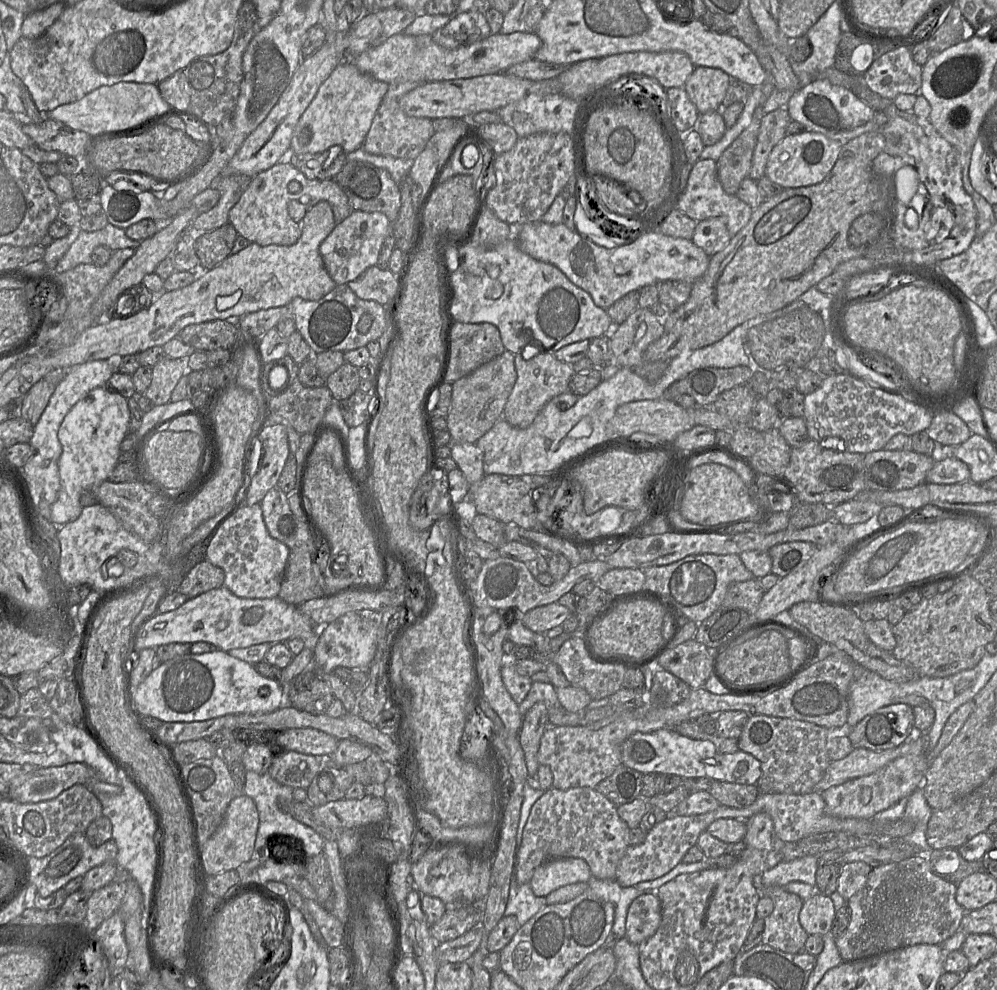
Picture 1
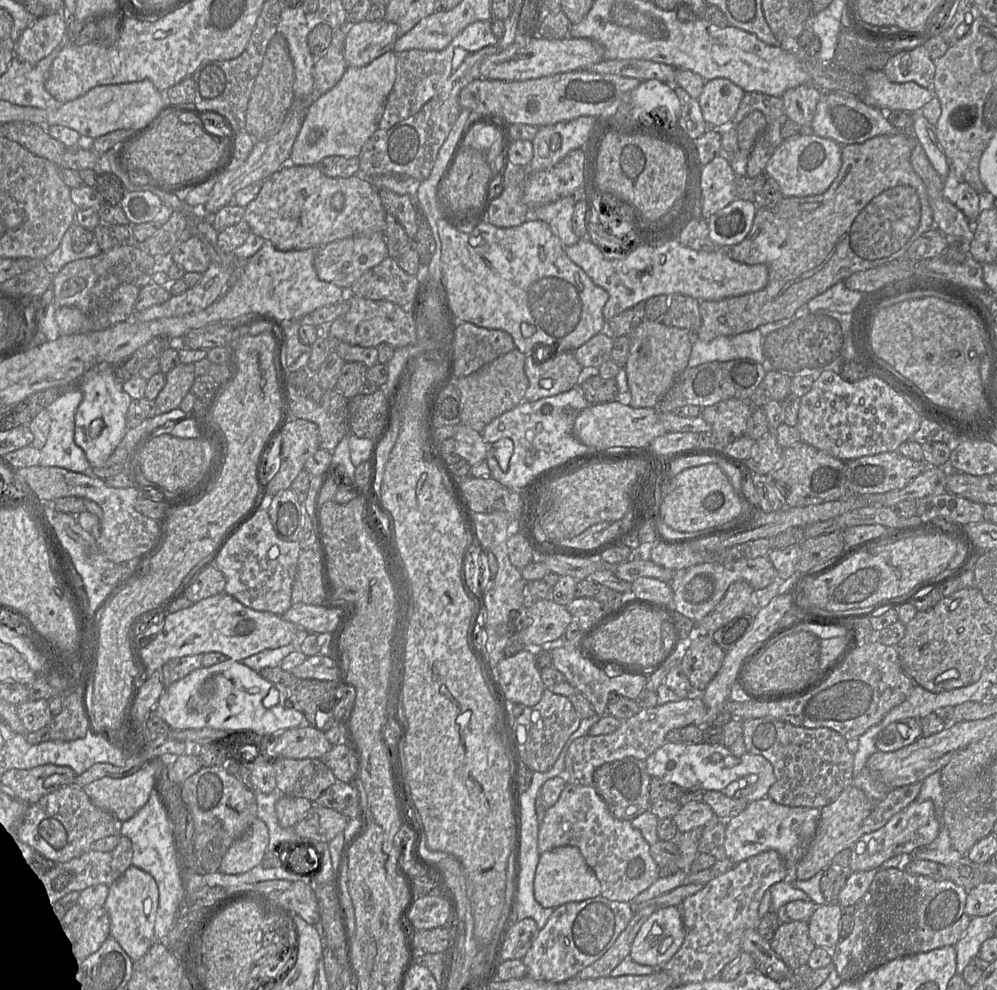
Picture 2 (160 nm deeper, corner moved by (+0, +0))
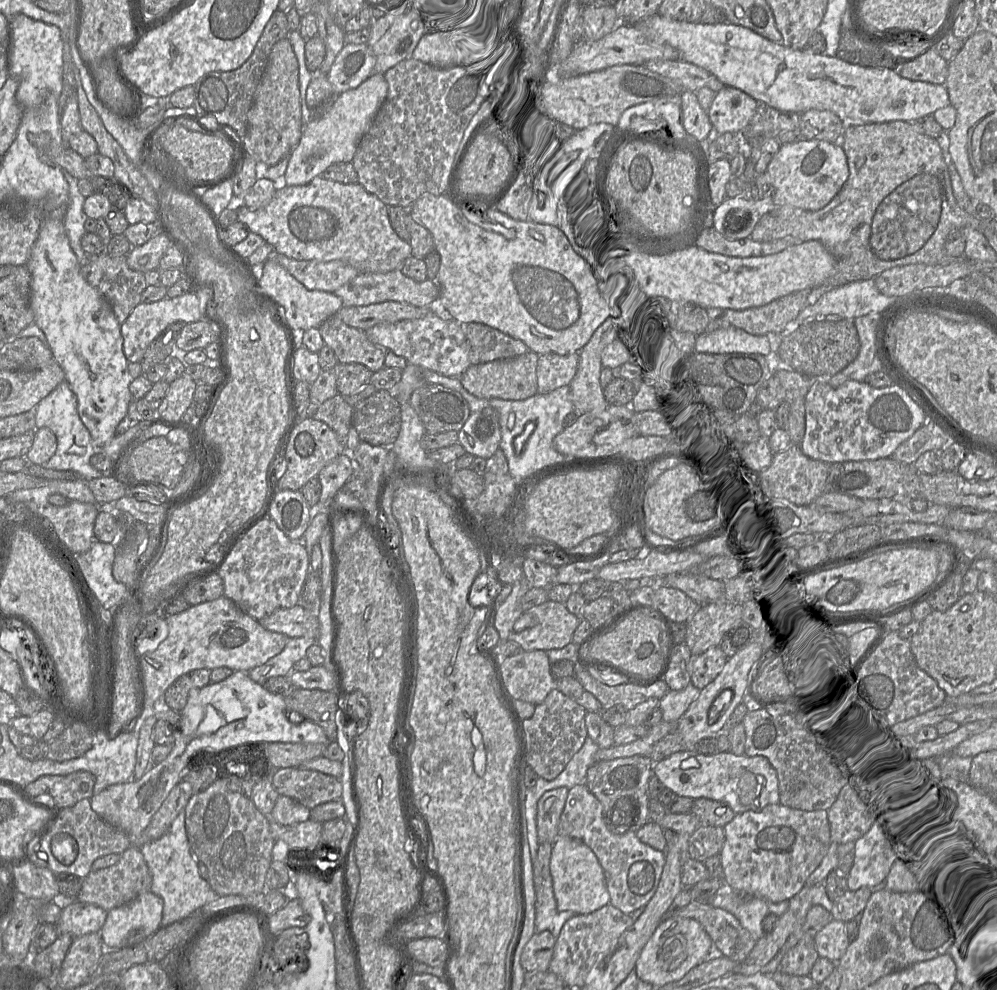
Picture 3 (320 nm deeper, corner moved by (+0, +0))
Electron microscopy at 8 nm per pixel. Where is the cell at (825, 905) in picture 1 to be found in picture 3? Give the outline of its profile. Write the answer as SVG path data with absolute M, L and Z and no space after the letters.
M833 919L815 935L815 943L821 957L833 960L836 964L845 954L851 940L846 932L846 922Z

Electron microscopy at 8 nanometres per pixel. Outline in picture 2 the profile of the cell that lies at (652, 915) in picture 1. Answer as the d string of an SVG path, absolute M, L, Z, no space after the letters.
M659 907L640 928L630 955L639 964L662 969L680 949L684 939L679 907Z

